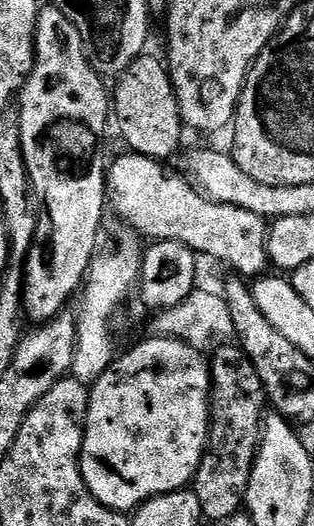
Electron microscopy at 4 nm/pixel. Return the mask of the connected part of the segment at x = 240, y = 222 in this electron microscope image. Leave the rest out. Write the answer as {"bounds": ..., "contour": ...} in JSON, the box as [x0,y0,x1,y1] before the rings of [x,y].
{"bounds":[108,154,269,278],"contour":[[[127,154],[111,161],[108,169],[108,194],[110,208],[117,217],[128,216],[168,216],[167,239],[182,242],[193,248],[201,257],[213,256],[224,264],[232,267],[233,273],[244,278],[260,276],[269,271],[268,258],[268,229],[269,221],[258,214],[250,214],[250,210],[242,210],[238,206],[220,204],[216,200],[209,200],[199,188],[193,186],[183,175],[172,176],[172,172],[159,160],[152,160],[149,156]]]}

